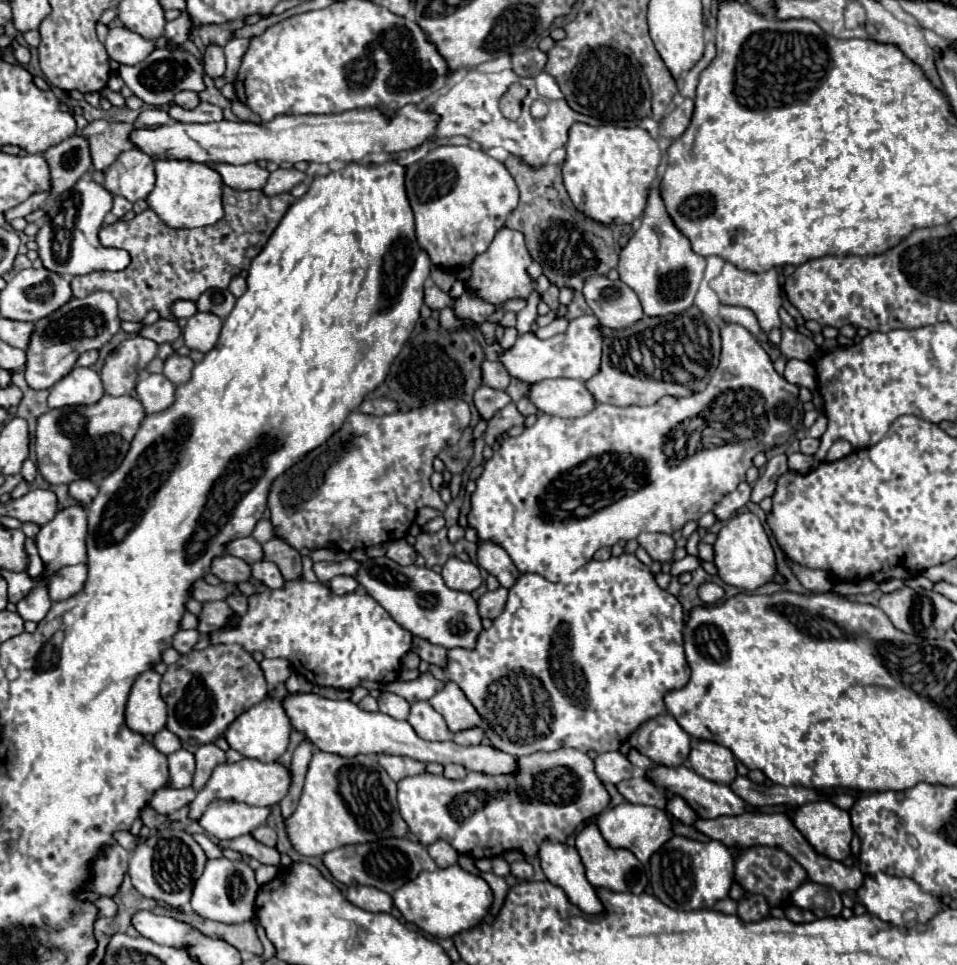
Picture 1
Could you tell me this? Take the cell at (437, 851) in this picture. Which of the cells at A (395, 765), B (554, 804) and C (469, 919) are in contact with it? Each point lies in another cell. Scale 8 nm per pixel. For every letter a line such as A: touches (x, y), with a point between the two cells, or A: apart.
A: apart
B: touches (446, 842)
C: touches (447, 866)

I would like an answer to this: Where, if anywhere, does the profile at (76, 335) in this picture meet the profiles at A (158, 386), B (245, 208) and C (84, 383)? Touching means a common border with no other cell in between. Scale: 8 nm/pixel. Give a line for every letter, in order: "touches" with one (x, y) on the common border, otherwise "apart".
A: apart
B: touches (110, 294)
C: touches (61, 378)

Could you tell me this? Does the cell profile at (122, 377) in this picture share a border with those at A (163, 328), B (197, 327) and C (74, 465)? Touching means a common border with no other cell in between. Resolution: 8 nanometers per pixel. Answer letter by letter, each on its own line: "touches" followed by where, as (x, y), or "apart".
A: touches (149, 338)
B: apart
C: touches (116, 396)

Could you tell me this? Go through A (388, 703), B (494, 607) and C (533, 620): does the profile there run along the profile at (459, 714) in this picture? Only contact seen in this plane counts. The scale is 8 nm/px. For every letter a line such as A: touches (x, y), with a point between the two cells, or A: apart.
A: apart
B: apart
C: touches (464, 696)

